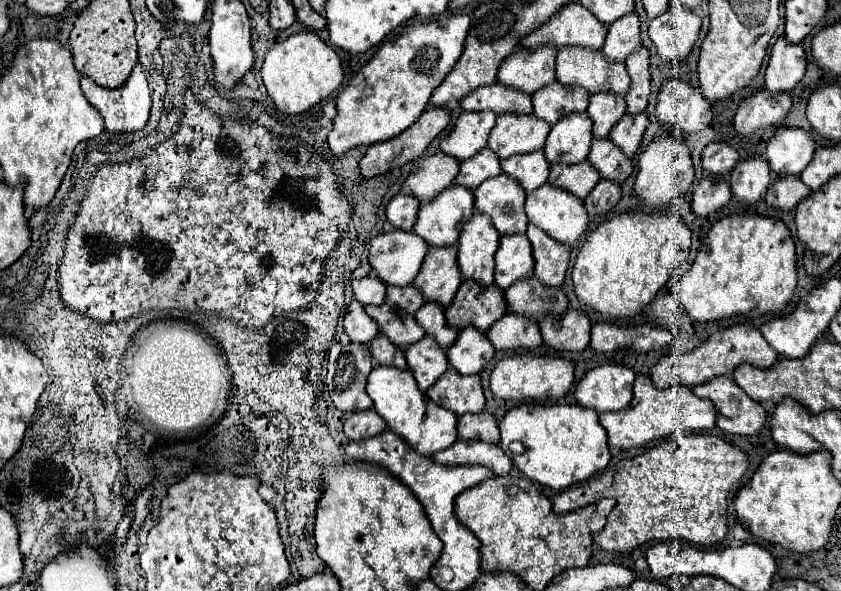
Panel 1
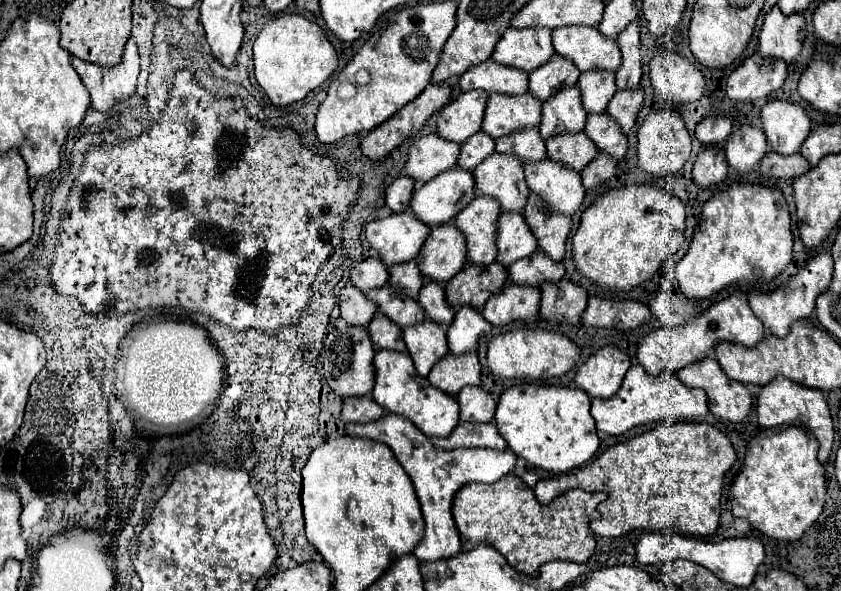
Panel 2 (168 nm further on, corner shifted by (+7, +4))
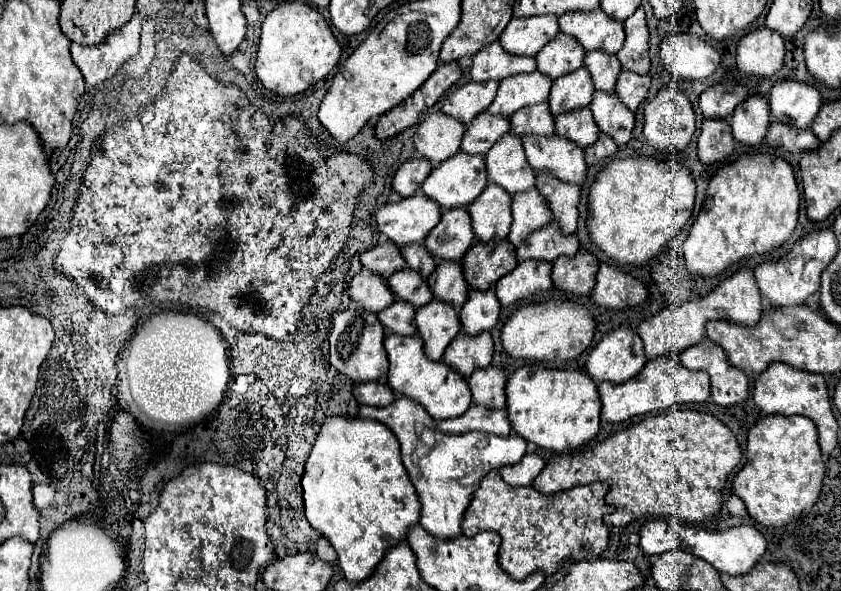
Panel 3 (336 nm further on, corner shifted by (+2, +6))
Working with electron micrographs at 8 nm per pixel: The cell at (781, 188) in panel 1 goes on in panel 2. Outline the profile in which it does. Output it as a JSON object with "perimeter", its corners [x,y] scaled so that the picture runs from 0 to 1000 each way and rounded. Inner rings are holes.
{"perimeter":[[[913,257],[906,271],[906,288],[913,288],[913,298],[918,298],[923,305],[942,308],[946,298],[958,294],[963,288],[963,281],[951,261],[927,264],[923,257]]]}

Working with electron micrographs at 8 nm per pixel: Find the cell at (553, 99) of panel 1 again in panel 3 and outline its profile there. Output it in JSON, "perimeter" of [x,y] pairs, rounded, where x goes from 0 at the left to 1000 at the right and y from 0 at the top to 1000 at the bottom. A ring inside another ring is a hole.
{"perimeter":[[[665,54],[653,74],[648,74],[639,88],[639,118],[648,122],[653,132],[665,132],[672,129],[686,115],[693,112],[693,95],[696,85],[688,78],[688,71],[677,61]]]}

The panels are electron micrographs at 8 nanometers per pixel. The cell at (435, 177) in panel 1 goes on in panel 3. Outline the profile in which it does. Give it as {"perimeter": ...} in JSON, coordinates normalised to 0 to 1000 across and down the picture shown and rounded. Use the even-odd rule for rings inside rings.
{"perimeter":[[[524,186],[505,190],[505,200],[491,230],[493,254],[517,284],[546,257],[551,223],[553,213],[546,210],[546,203],[539,203],[539,196],[529,196]]]}

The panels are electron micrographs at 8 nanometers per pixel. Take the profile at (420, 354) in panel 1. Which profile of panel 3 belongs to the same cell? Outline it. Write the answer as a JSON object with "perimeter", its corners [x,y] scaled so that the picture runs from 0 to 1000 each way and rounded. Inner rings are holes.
{"perimeter":[[[512,508],[510,514],[505,514],[505,521],[498,521],[493,545],[498,569],[505,579],[505,599],[512,609],[524,609],[532,582],[548,558],[548,545],[541,521],[522,508]]]}

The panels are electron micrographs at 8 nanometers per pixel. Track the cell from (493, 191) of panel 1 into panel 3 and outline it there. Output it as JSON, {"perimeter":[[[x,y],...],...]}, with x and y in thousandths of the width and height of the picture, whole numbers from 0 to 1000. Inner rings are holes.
{"perimeter":[[[600,227],[577,261],[581,305],[600,318],[608,332],[636,315],[636,291],[629,284],[624,254],[615,230]]]}

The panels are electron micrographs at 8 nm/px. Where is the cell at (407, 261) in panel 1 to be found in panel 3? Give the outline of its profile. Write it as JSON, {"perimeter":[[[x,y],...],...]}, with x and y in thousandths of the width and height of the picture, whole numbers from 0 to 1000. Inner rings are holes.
{"perimeter":[[[498,325],[489,335],[477,335],[470,345],[453,349],[446,369],[451,393],[479,420],[505,406],[505,399],[524,372],[524,352],[520,352],[517,338],[510,338]]]}

